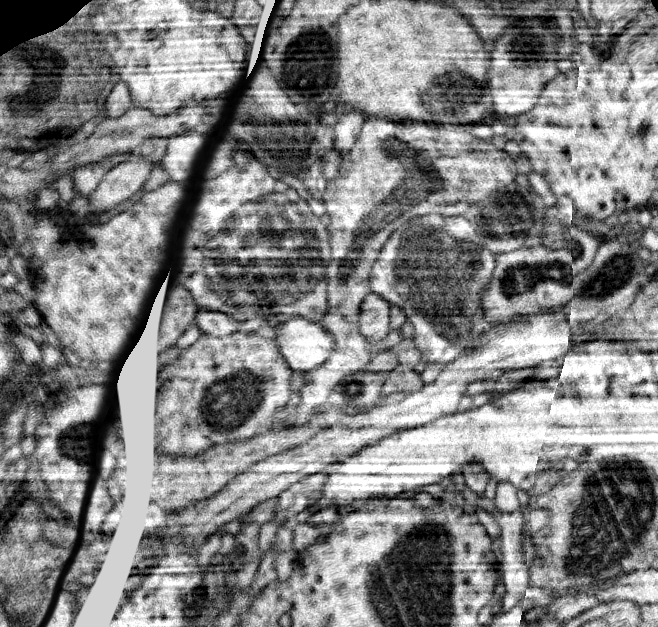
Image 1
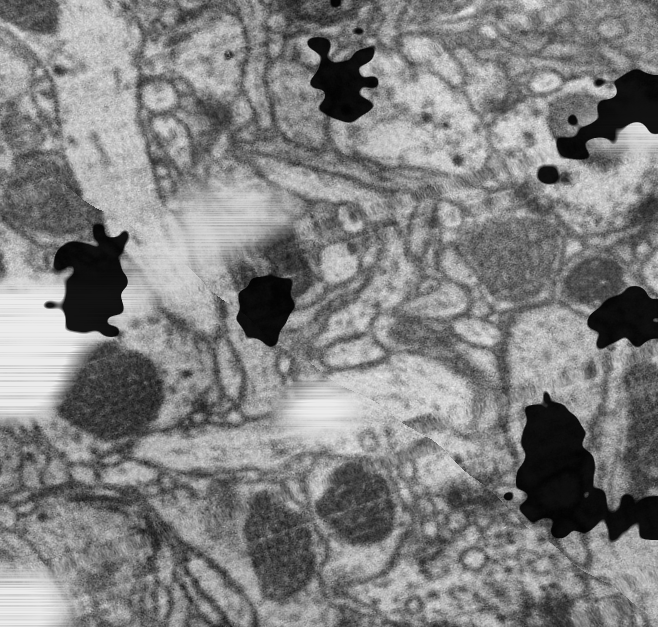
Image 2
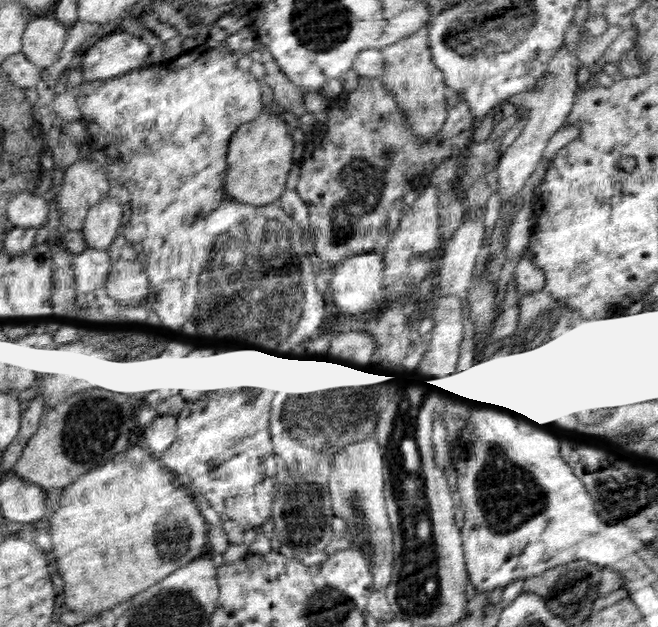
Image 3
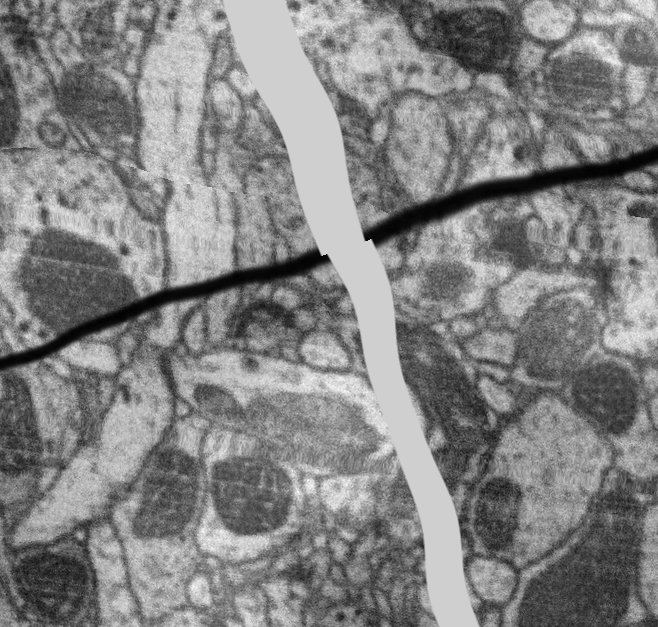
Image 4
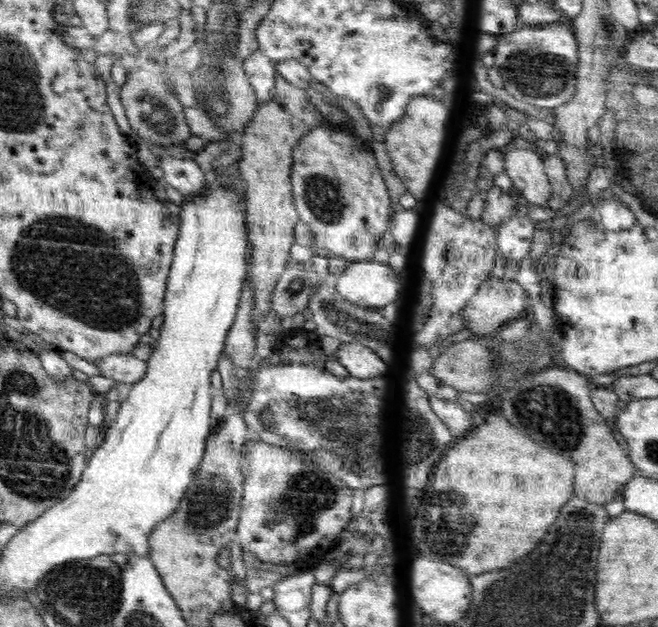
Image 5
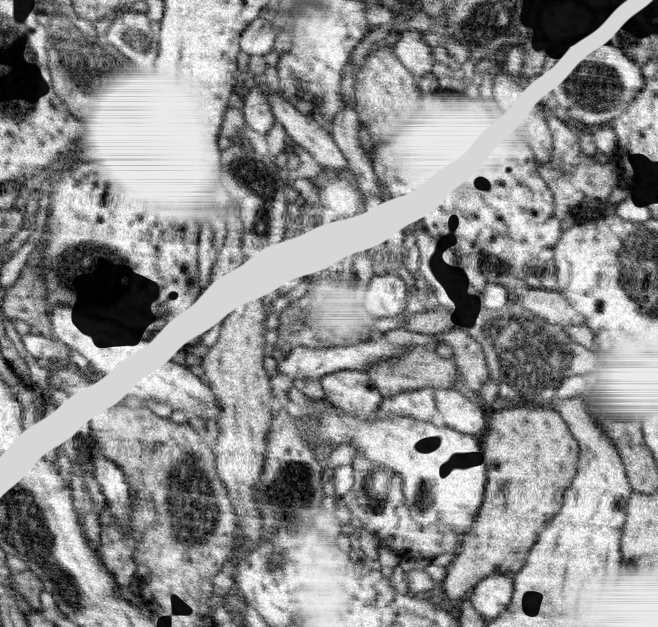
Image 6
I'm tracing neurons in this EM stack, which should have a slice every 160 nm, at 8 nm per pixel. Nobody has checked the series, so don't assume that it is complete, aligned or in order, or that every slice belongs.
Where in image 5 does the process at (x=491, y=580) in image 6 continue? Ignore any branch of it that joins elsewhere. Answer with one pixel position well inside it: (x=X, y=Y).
(x=443, y=590)

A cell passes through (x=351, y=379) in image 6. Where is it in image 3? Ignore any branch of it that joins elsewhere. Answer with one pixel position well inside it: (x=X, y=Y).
(x=353, y=352)

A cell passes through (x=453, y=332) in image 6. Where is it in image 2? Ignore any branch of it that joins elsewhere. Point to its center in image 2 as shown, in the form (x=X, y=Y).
(x=453, y=265)

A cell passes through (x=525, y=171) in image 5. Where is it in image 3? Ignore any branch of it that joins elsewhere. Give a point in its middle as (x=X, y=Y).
(x=101, y=223)

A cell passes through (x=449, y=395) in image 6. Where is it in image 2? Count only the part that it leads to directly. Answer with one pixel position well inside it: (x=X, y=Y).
(x=470, y=330)

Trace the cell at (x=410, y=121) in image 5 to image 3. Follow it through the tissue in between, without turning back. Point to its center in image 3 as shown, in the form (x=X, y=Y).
(x=258, y=156)

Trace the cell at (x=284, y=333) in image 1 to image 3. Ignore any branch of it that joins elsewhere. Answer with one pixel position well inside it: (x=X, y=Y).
(x=358, y=284)

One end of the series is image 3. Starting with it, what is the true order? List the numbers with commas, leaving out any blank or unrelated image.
3, 1, 5, 4, 2, 6

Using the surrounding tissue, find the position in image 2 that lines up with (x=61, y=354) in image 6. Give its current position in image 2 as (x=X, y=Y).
(x=123, y=476)

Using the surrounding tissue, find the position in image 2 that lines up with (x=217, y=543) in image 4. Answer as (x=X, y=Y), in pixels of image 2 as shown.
(x=351, y=571)

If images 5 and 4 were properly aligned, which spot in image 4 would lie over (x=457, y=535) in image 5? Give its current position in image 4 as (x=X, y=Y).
(x=508, y=529)

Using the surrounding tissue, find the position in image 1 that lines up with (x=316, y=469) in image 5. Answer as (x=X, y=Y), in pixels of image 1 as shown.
(x=496, y=292)

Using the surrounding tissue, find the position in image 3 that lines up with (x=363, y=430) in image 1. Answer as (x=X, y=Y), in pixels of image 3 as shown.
(x=438, y=287)

